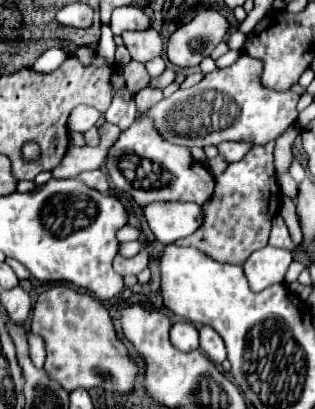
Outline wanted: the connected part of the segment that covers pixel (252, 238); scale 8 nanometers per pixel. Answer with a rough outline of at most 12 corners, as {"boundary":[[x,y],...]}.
{"boundary":[[274,142],[216,178],[180,244],[244,264],[268,244],[282,192]]}

